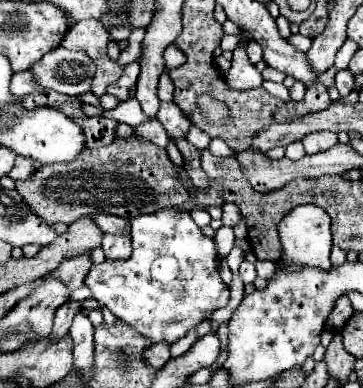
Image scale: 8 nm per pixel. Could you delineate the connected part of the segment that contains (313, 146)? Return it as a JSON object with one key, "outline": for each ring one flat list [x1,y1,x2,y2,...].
{"outline":[[312,132,312,134,308,134,308,136,302,138,306,154,324,152,324,150,332,148,336,142,338,142,338,136,332,134,332,132]]}

